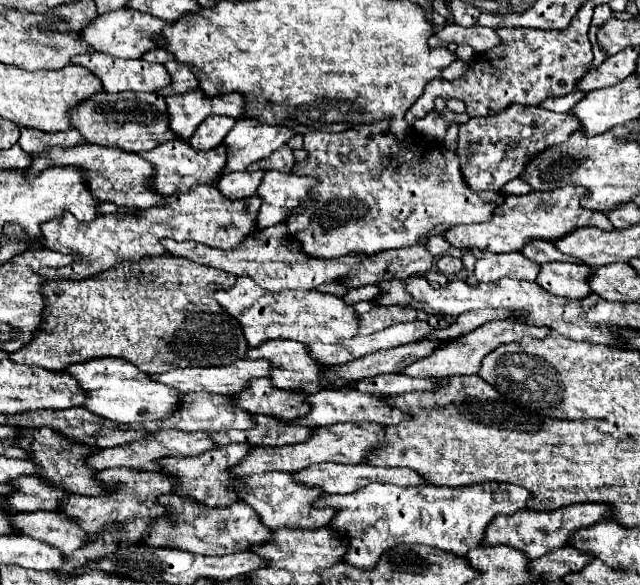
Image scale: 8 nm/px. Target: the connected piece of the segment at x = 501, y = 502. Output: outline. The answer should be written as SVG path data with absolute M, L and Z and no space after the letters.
M494 481L468 487L398 487L372 483L356 493L324 495L316 505L336 509L336 517L328 527L348 537L348 555L344 555L342 561L348 561L348 565L356 565L358 569L374 569L380 555L396 545L422 543L446 553L464 555L482 545L484 529L496 515L512 515L526 509L528 497L530 493L524 487Z

